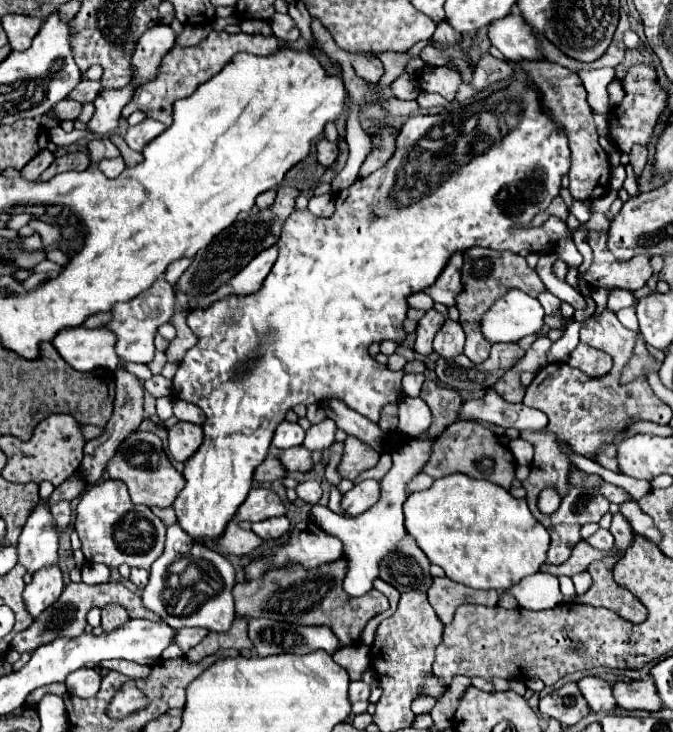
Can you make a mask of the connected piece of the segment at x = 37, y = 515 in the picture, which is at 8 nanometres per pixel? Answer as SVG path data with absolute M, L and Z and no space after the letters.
M49 481L39 484L41 501L31 512L17 544L17 564L27 572L35 572L43 566L57 564L57 532L47 500L55 487Z

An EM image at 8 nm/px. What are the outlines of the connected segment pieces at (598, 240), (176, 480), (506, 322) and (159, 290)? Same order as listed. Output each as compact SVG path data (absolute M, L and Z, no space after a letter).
M589 232L587 242L593 248L593 264L589 272L585 274L585 280L593 288L617 286L617 288L633 292L633 290L643 288L647 280L653 276L649 256L645 254L639 254L627 262L613 258L613 254L607 250L607 234Z
M143 430L131 432L131 436L127 436L123 444L119 444L115 456L107 462L105 472L109 474L109 478L123 480L129 488L131 500L135 504L145 504L145 506L159 506L159 508L171 506L185 484L183 476L173 468L173 464L165 456L159 436Z
M511 288L505 298L499 298L491 308L489 312L483 316L481 320L481 330L483 330L483 336L489 338L491 342L517 342L519 338L523 336L529 336L529 334L537 334L543 326L543 306L537 298L533 296L527 296L523 290L519 288Z
M159 278L159 280L155 280L155 284L151 288L147 288L147 292L141 292L133 300L113 304L113 308L111 308L113 318L105 326L117 336L115 352L121 360L139 362L139 364L147 364L153 360L153 352L155 352L153 338L157 334L157 328L171 320L171 316L175 312L175 298L177 298L175 286L169 284L167 280Z

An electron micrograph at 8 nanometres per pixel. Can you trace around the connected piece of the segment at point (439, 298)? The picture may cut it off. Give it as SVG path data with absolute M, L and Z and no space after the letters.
M455 252L439 278L433 286L425 288L425 294L429 294L435 302L441 302L445 306L455 304L455 296L461 292L461 266L463 266L463 254Z

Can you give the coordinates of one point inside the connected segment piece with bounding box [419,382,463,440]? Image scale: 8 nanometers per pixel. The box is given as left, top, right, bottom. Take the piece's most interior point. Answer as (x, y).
(444, 402)

